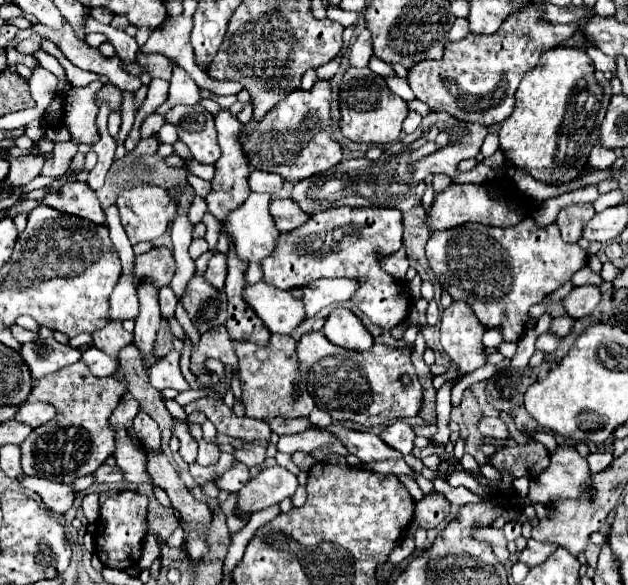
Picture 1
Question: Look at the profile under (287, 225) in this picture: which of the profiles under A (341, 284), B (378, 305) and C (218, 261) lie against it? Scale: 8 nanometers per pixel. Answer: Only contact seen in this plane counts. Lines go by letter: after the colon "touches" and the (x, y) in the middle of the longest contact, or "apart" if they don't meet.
A: apart
B: touches (298, 227)
C: apart

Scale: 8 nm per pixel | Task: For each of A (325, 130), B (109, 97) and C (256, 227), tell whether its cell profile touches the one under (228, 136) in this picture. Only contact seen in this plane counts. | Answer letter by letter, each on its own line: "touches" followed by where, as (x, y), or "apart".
A: touches (243, 151)
B: apart
C: touches (236, 207)

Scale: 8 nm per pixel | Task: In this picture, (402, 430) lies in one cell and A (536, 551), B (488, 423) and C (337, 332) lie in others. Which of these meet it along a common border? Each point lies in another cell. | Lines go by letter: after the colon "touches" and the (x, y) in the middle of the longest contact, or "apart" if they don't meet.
A: apart
B: apart
C: apart

